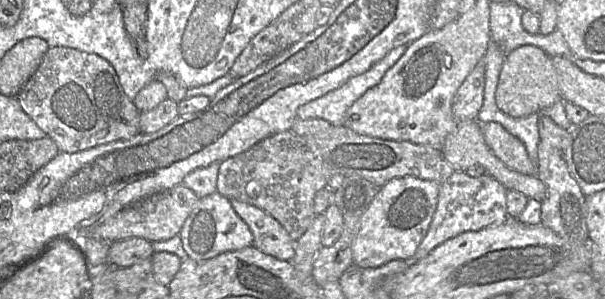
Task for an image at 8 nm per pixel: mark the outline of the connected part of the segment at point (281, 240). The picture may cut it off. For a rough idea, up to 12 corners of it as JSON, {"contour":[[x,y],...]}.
{"contour":[[229,200],[250,228],[252,245],[291,261],[295,242],[275,218]]}

